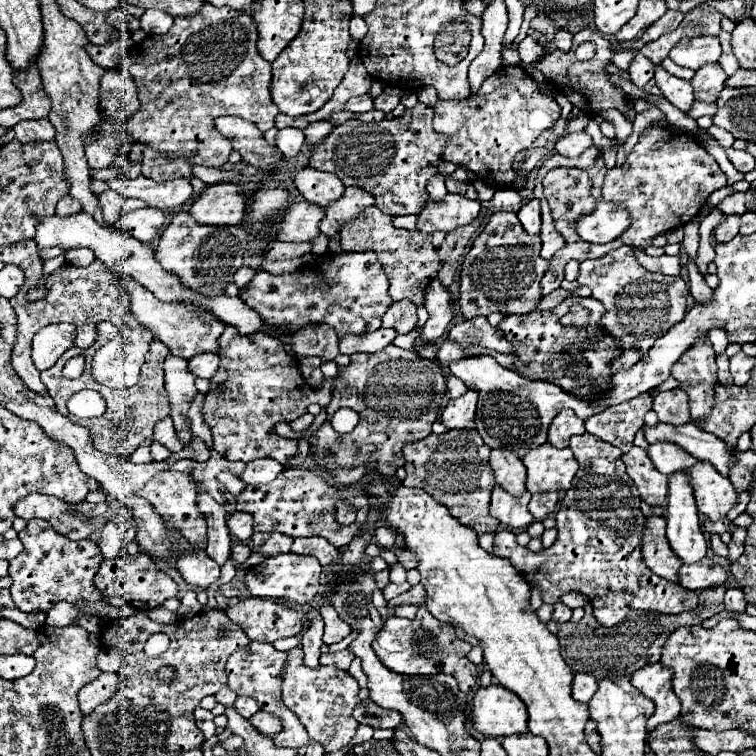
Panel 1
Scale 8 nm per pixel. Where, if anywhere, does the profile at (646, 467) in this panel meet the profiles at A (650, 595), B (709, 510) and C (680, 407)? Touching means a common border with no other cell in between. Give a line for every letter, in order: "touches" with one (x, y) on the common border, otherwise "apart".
A: touches (629, 476)
B: apart
C: apart

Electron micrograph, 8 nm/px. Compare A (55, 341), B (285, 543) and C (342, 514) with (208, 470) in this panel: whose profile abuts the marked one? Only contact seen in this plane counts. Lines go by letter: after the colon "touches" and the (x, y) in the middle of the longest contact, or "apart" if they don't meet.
A: apart
B: apart
C: apart

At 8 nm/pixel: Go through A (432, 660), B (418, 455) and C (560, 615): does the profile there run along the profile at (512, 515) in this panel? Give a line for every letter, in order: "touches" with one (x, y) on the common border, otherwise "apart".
A: apart
B: touches (491, 514)
C: apart

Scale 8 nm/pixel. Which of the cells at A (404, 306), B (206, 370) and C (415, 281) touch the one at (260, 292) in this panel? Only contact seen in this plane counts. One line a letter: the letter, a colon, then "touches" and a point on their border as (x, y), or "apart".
A: touches (385, 312)
B: apart
C: touches (380, 265)

